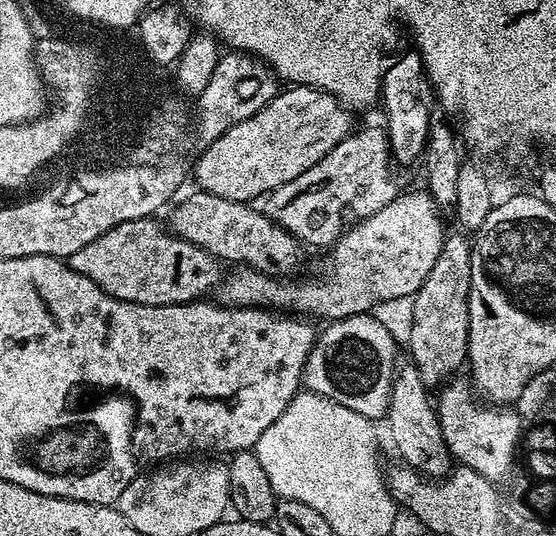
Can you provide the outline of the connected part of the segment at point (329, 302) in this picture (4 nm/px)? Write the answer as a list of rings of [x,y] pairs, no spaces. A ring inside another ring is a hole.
[[[421,190],[398,193],[397,198],[391,200],[391,204],[383,204],[379,212],[367,216],[362,222],[352,223],[333,243],[333,259],[318,272],[317,278],[285,282],[289,280],[242,266],[234,269],[234,274],[224,275],[215,290],[216,301],[223,306],[292,308],[301,314],[309,312],[324,320],[336,320],[366,313],[381,301],[413,297],[423,280],[427,280],[427,272],[435,268],[435,260],[439,260],[439,252],[447,237],[447,229],[441,223],[442,211],[432,195]]]

